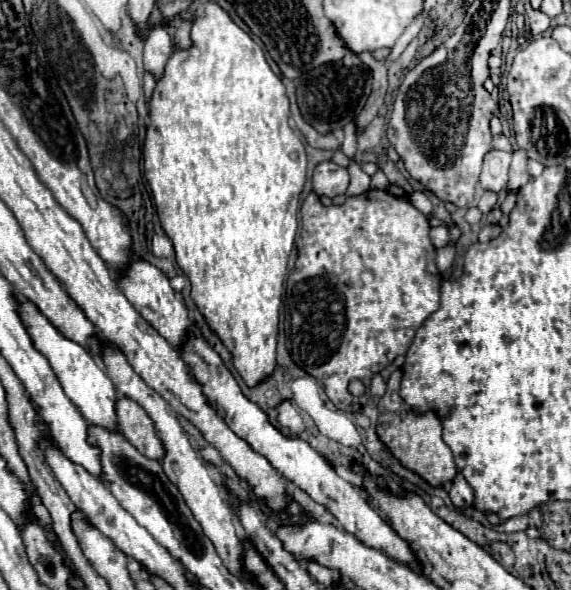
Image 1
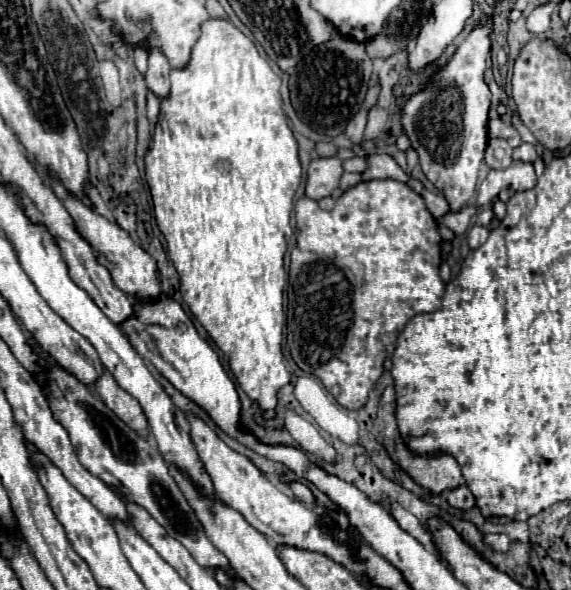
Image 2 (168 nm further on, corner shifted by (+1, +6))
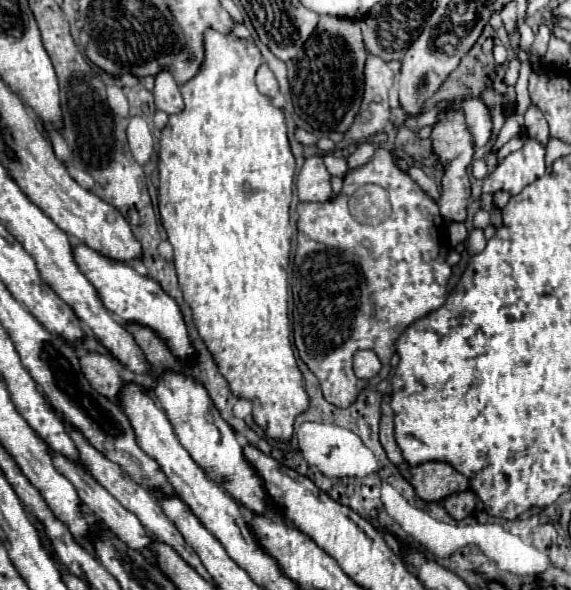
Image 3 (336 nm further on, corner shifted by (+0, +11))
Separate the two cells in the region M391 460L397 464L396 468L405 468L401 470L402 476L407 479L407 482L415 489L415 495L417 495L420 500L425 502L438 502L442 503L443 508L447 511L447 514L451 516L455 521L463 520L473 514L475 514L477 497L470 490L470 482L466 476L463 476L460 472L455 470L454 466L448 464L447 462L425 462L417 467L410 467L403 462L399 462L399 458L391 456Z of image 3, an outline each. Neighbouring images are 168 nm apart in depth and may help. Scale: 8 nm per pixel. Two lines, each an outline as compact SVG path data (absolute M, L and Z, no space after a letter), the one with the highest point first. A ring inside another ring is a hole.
M391 456L391 460L397 464L396 468L405 468L400 473L415 489L415 495L425 502L440 503L456 492L470 489L469 479L447 462L425 462L420 466L410 467L405 462L401 464L397 456Z
M469 489L464 492L456 492L441 503L452 519L462 521L464 518L475 514L477 501L476 495Z

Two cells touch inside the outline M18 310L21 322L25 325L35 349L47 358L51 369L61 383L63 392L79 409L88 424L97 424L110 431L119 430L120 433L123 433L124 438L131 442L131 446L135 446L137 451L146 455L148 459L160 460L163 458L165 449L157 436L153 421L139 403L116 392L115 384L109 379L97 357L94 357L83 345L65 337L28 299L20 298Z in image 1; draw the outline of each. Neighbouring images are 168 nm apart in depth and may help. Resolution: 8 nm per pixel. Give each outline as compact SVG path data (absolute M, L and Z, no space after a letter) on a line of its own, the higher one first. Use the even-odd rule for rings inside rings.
M20 298L18 310L21 322L25 325L35 349L47 358L51 369L61 383L63 392L79 409L88 424L97 424L110 431L118 431L115 403L119 394L97 357L94 357L83 345L65 337L28 299Z
M119 395L115 403L117 427L124 438L148 459L160 460L165 449L157 436L153 421L139 403Z

